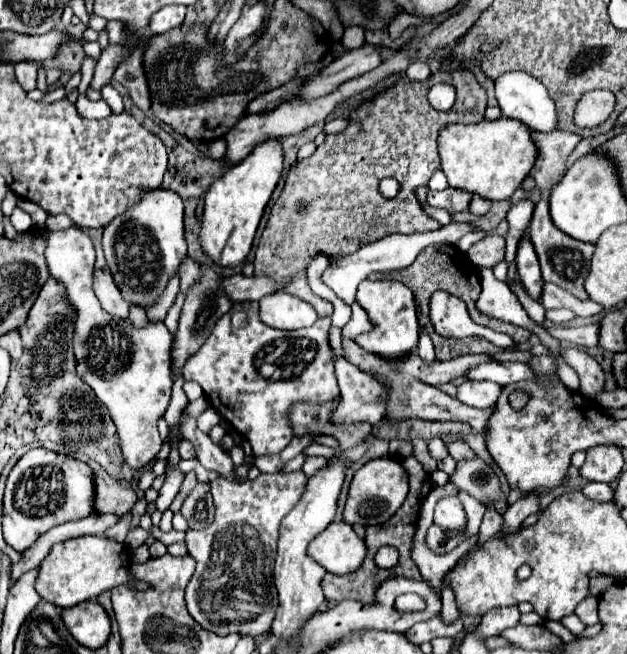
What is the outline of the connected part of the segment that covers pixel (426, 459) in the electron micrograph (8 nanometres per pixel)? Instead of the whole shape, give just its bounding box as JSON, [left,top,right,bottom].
[411,440,437,472]

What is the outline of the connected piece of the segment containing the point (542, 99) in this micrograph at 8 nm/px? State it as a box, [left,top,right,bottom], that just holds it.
[495,72,559,132]

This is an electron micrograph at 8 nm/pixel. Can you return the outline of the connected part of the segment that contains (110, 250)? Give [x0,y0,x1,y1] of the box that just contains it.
[103,190,187,308]

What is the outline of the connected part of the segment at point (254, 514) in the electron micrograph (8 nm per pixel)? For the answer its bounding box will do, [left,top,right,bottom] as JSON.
[185,470,307,638]

